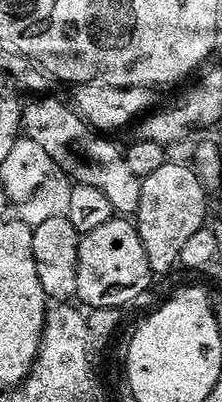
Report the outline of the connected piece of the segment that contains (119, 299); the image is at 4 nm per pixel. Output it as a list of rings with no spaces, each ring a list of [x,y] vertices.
[[[114,215],[107,223],[81,234],[75,287],[76,300],[82,306],[89,309],[121,309],[131,304],[136,297],[143,296],[152,281],[155,281],[155,274],[147,263],[143,239],[139,239],[137,226],[128,216]]]

